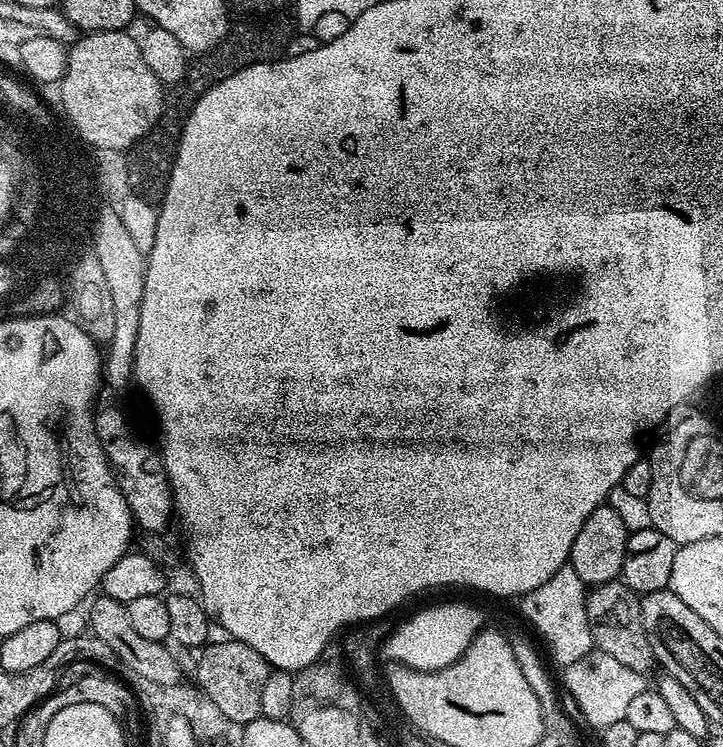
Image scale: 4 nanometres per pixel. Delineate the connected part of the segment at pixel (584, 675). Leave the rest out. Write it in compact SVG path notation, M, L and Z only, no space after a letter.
M597 650L584 655L578 662L565 665L563 672L567 693L574 697L580 716L596 730L624 720L631 699L644 692L646 687L643 675L630 670L609 654Z

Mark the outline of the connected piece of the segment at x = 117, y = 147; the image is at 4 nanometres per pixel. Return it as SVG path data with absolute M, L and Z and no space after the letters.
M131 31L90 32L81 35L76 43L67 49L68 65L65 74L58 83L60 104L73 124L75 135L79 139L91 142L101 153L123 152L139 143L147 134L157 127L156 124L166 112L165 85L160 82L142 56L140 41L131 36Z

